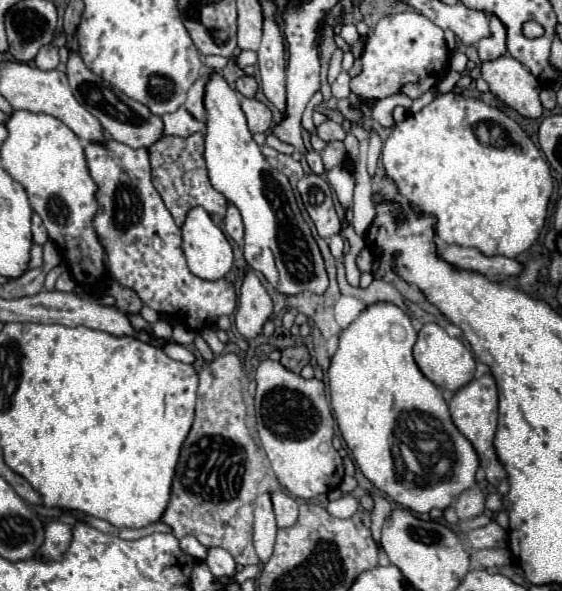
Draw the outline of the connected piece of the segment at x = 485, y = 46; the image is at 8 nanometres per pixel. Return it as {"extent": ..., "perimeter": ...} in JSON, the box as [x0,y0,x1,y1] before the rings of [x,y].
{"extent":[478,16,506,60],"perimeter":[[[490,16],[490,36],[482,38],[478,44],[478,56],[480,60],[494,60],[502,54],[506,54],[506,32],[504,26],[498,24],[496,16]]]}

